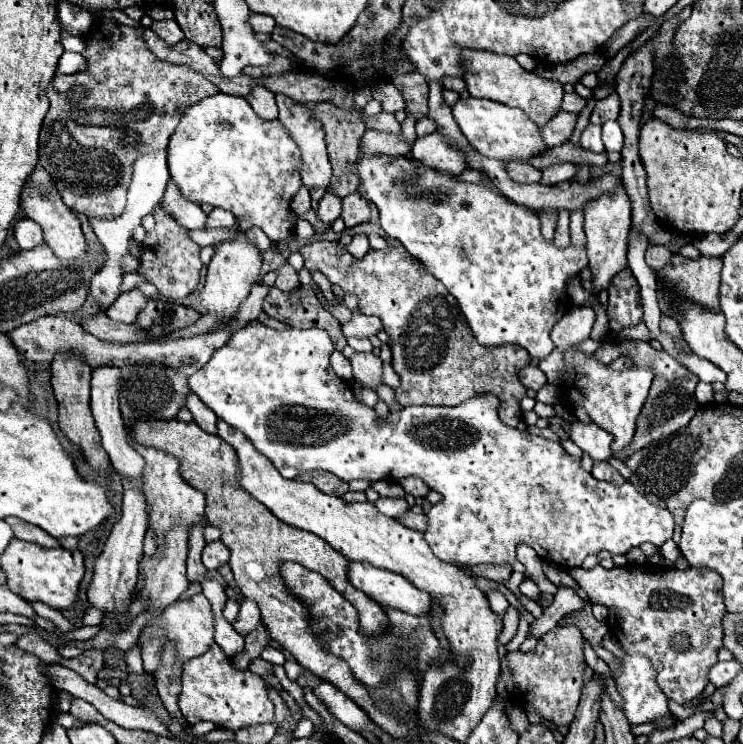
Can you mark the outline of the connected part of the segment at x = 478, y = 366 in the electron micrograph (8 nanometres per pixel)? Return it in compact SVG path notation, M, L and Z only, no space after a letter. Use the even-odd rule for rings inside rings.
M314 241L300 249L304 257L304 267L310 271L322 271L332 285L338 285L344 293L354 293L360 299L358 309L366 315L376 315L384 323L384 331L390 337L392 349L392 367L400 377L400 387L394 389L394 397L402 405L460 405L462 401L492 393L500 399L502 423L516 427L522 421L520 399L526 395L526 387L518 379L518 371L530 363L528 351L518 345L500 345L500 347L482 347L476 343L468 331L468 323L456 303L456 297L446 291L446 287L402 245L386 247L382 251L370 249L362 259L352 257L340 243Z

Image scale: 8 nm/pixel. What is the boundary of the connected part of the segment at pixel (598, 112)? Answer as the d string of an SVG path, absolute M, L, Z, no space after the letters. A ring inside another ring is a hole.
M612 93L612 95L596 101L596 105L592 109L592 115L590 115L590 123L602 125L608 119L616 119L618 111L620 111L620 99L618 99L616 93Z

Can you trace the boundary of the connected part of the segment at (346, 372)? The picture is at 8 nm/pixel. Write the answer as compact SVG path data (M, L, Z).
M334 351L332 353L332 367L336 371L336 375L344 381L352 381L352 369L350 369L350 361L342 355L342 351Z

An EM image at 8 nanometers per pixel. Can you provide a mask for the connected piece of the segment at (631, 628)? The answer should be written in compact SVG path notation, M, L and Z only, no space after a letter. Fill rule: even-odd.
M642 563L642 565L624 565L614 569L604 569L596 565L594 569L572 569L568 571L576 583L590 595L592 603L602 603L608 607L608 631L614 635L622 649L628 653L642 653L652 659L658 675L656 681L664 695L672 699L678 705L684 705L688 701L694 701L704 687L708 685L708 671L718 661L718 649L722 647L722 617L726 613L724 601L722 601L722 579L712 569L702 567L690 567L686 571L680 569L666 569L662 565ZM674 633L688 633L692 639L692 649L686 653L680 653L670 647L670 639Z

